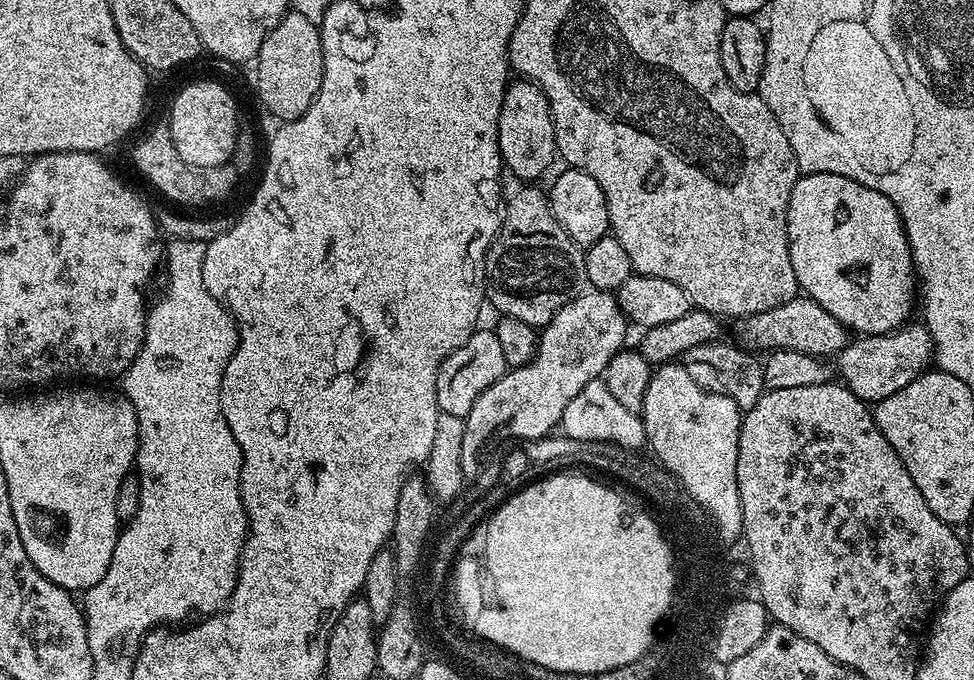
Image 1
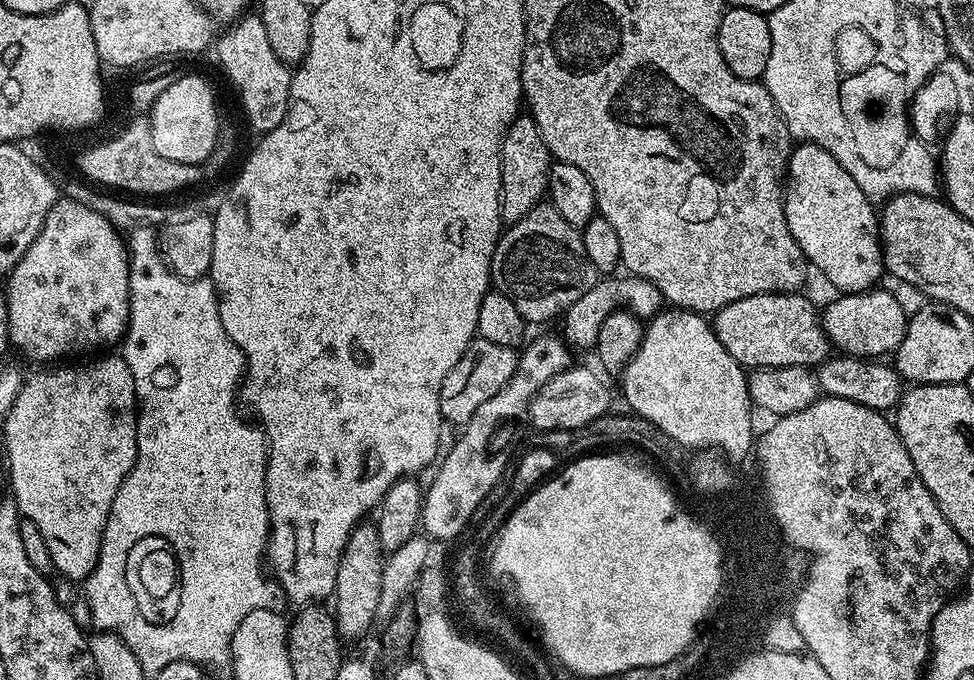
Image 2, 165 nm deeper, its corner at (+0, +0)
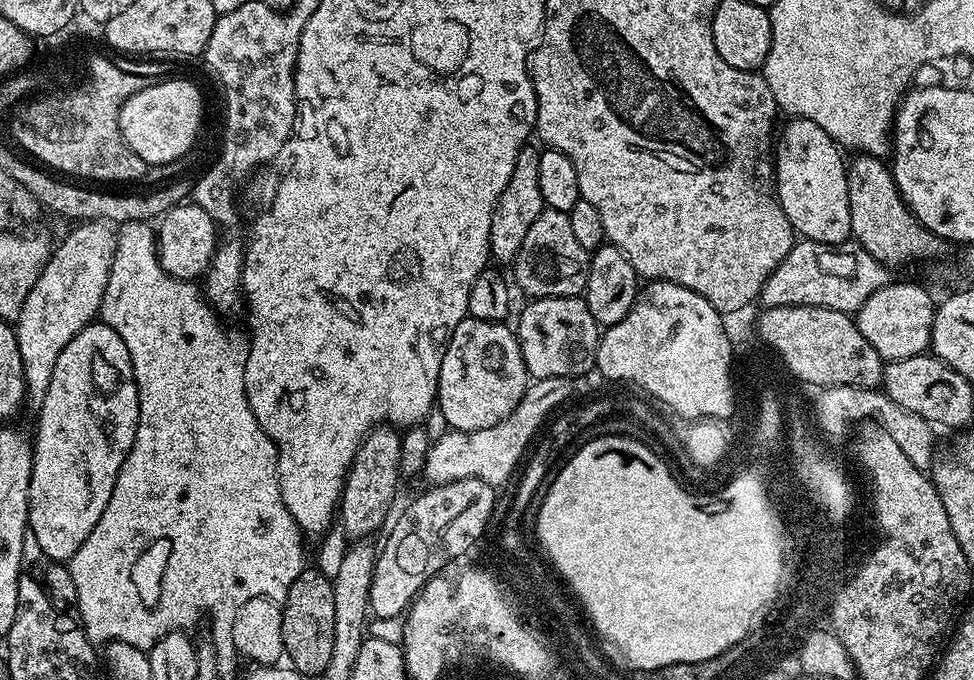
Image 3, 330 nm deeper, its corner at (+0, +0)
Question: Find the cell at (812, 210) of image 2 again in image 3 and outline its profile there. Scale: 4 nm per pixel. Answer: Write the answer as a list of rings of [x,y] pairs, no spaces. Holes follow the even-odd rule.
[[[813,120],[787,121],[784,133],[779,133],[774,148],[774,187],[786,218],[792,223],[793,233],[806,240],[817,240],[823,244],[842,244],[852,235],[850,226],[850,194],[848,193],[848,169],[843,160],[841,149],[835,140],[822,130]]]

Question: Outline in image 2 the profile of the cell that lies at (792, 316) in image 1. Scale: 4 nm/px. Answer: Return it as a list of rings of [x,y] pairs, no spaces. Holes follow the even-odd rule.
[[[876,291],[849,292],[837,295],[837,300],[828,309],[823,309],[822,323],[824,325],[824,333],[828,335],[829,345],[833,349],[857,358],[884,358],[887,357],[884,356],[887,352],[888,355],[895,353],[896,347],[900,345],[902,338],[906,334],[909,313],[907,311],[904,312],[898,297],[891,296],[888,292]]]

